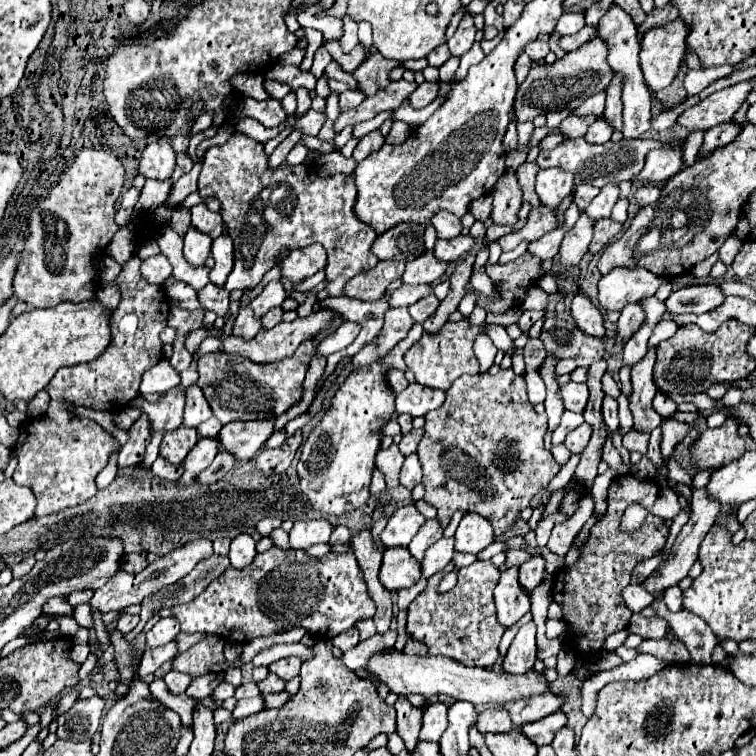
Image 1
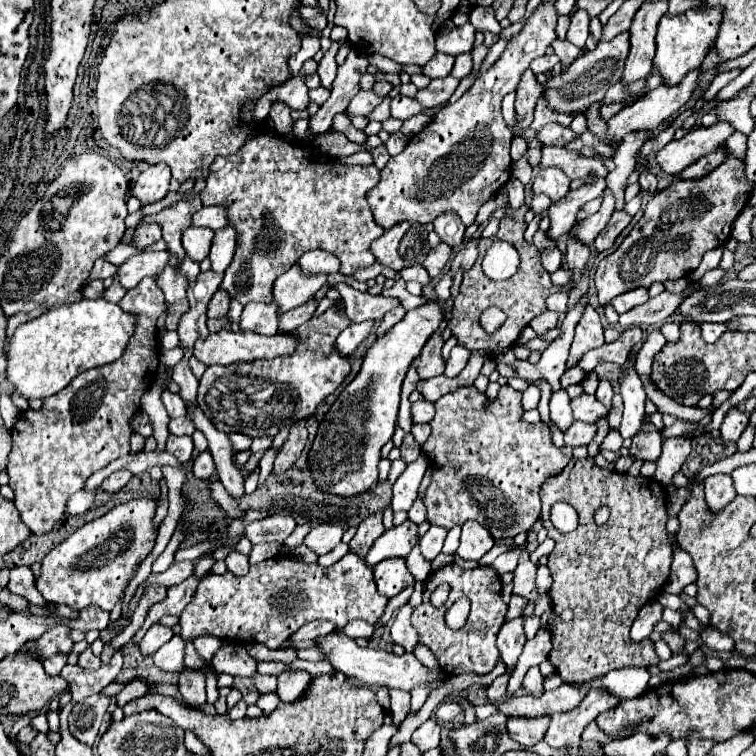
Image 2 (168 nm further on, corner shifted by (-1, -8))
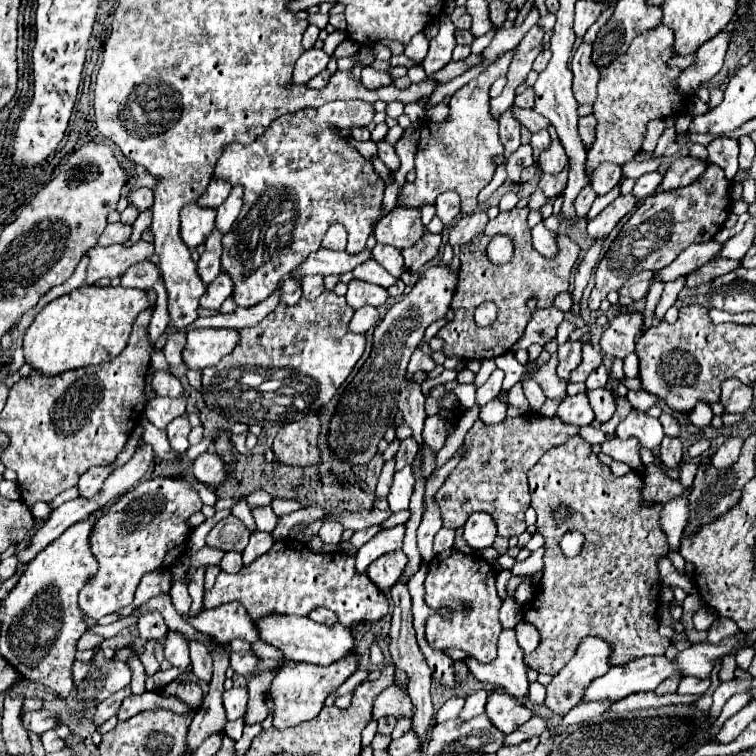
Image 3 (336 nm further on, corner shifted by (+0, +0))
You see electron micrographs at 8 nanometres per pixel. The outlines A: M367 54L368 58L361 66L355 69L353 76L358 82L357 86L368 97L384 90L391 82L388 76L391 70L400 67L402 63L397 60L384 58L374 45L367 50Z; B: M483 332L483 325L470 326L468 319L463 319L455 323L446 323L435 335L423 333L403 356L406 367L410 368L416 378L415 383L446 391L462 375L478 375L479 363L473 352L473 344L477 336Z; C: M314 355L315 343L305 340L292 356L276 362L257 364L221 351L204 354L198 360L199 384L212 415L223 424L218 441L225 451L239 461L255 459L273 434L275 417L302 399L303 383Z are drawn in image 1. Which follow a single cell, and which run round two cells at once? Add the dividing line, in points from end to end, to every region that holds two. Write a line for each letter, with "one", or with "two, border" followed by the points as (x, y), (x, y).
A: one
B: one
C: two, border (274, 417), (234, 420), (223, 425)

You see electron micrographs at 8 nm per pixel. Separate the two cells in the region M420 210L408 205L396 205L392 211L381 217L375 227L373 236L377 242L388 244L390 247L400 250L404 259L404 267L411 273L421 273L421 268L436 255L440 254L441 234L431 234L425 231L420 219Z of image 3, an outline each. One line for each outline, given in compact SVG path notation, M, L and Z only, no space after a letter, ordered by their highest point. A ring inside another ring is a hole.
M396 205L392 211L381 217L373 236L377 242L402 250L416 244L424 235L425 229L420 219L420 210L408 205Z
M425 231L416 244L400 250L406 270L411 273L421 273L424 264L440 254L441 239L441 234L431 234Z

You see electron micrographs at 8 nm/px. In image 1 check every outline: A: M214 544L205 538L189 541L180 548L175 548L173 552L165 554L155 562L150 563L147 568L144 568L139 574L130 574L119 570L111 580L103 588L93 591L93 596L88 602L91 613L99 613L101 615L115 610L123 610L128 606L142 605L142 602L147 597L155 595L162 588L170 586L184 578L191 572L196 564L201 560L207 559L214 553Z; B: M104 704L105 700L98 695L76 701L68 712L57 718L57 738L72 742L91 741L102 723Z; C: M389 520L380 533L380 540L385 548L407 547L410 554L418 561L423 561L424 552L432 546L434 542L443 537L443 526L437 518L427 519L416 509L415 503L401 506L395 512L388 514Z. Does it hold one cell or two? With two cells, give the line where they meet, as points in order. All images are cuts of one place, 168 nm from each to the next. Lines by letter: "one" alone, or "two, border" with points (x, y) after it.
A: one
B: one
C: two, border (427, 519), (412, 536), (407, 546)

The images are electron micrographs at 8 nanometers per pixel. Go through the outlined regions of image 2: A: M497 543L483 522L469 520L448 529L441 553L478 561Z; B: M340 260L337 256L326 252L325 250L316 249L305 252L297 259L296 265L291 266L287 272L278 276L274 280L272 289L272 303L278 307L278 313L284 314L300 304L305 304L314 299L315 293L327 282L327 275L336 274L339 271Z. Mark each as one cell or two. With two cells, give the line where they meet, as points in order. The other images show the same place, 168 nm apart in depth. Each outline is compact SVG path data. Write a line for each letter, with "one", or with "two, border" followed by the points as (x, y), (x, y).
A: two, border (462, 525), (459, 533), (459, 543), (454, 554)
B: two, border (296, 264), (299, 271), (307, 277), (319, 274), (326, 275)

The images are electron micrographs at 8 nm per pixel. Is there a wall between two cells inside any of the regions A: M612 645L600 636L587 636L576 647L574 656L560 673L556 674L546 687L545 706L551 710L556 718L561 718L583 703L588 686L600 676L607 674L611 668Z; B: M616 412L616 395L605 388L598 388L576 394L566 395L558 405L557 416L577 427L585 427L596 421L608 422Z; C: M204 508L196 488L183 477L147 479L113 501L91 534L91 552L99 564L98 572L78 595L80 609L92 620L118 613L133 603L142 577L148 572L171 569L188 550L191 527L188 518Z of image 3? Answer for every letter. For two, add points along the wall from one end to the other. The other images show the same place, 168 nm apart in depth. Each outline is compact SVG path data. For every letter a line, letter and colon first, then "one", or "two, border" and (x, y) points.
A: one
B: two, border (587, 391), (586, 394), (594, 419)
C: one

